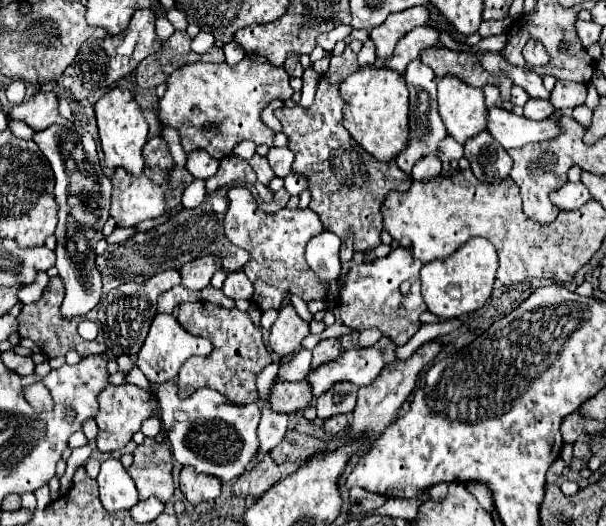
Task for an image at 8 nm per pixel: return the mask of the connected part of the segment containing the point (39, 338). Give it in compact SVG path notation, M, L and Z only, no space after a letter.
M57 275L57 277L51 277L51 279L49 279L49 285L45 287L45 291L43 291L43 295L41 295L41 299L39 299L37 303L21 305L21 313L17 315L17 321L19 321L17 333L19 333L21 337L29 337L29 339L31 339L47 357L51 357L51 359L53 359L53 357L59 357L59 355L65 355L69 349L75 349L81 357L93 355L93 353L105 353L107 347L101 326L99 326L98 336L92 342L81 341L81 337L79 337L77 331L79 324L77 322L86 319L96 321L97 310L92 310L82 317L65 319L60 314L60 305L63 302L64 296L65 285L63 285L61 277L59 277L59 275Z

